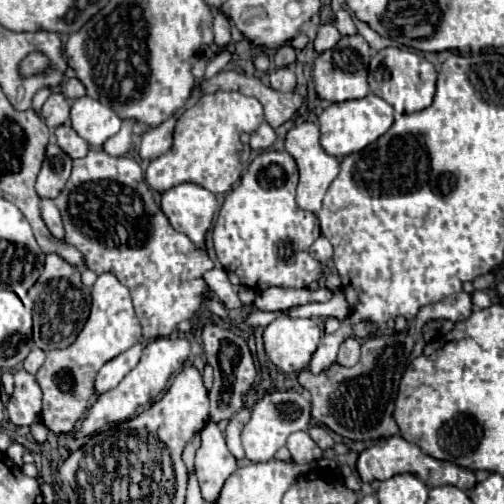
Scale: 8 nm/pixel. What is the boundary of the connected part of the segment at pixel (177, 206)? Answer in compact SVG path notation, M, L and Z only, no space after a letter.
M182 183L162 193L160 207L176 231L188 235L196 247L206 245L206 233L218 211L212 191L196 183Z

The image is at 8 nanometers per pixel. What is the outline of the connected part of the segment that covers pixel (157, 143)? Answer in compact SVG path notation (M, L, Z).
M170 117L170 119L166 119L162 125L152 127L152 129L148 129L148 131L142 135L142 141L140 141L140 157L142 157L142 159L148 159L148 161L150 161L150 159L166 153L166 149L170 149L174 123L176 123L176 119Z

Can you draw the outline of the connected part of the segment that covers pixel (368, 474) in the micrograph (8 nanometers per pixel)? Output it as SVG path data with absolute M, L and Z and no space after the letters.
M396 435L396 437L388 437L388 439L380 439L376 445L372 445L370 449L364 449L358 457L358 463L356 463L356 471L360 475L360 479L364 483L372 483L374 479L378 481L386 481L390 479L392 475L398 475L398 473L412 473L416 477L420 477L428 487L438 487L438 485L454 485L462 491L468 491L476 485L476 477L474 477L474 471L466 469L466 467L460 467L460 465L454 465L450 461L440 461L440 459L434 459L426 453L420 451L418 445L406 441L404 437Z

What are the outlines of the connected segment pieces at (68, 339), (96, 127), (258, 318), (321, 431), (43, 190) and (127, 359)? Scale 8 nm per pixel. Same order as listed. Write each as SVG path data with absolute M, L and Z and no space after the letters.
M48 253L44 271L28 295L34 301L34 343L46 353L72 345L82 331L92 305L90 289L82 285L80 271L60 255Z
M80 97L72 103L70 109L72 129L90 145L100 147L104 141L120 131L122 119L108 107L96 99Z
M252 311L244 317L244 323L248 327L266 327L270 321L274 321L280 313L266 313L266 311Z
M322 425L310 427L310 429L308 429L308 435L316 441L316 445L318 445L320 449L332 449L332 447L334 447L334 441L332 441L328 429L324 429Z
M50 143L46 149L46 159L42 163L40 177L36 181L38 195L56 199L58 193L64 189L66 181L70 179L70 171L72 171L72 159L56 143Z
M138 343L138 345L134 345L134 349L128 349L126 353L120 353L112 361L108 361L96 375L94 393L102 395L102 393L108 393L110 389L114 389L124 379L124 375L138 365L140 353L142 353L142 345Z

